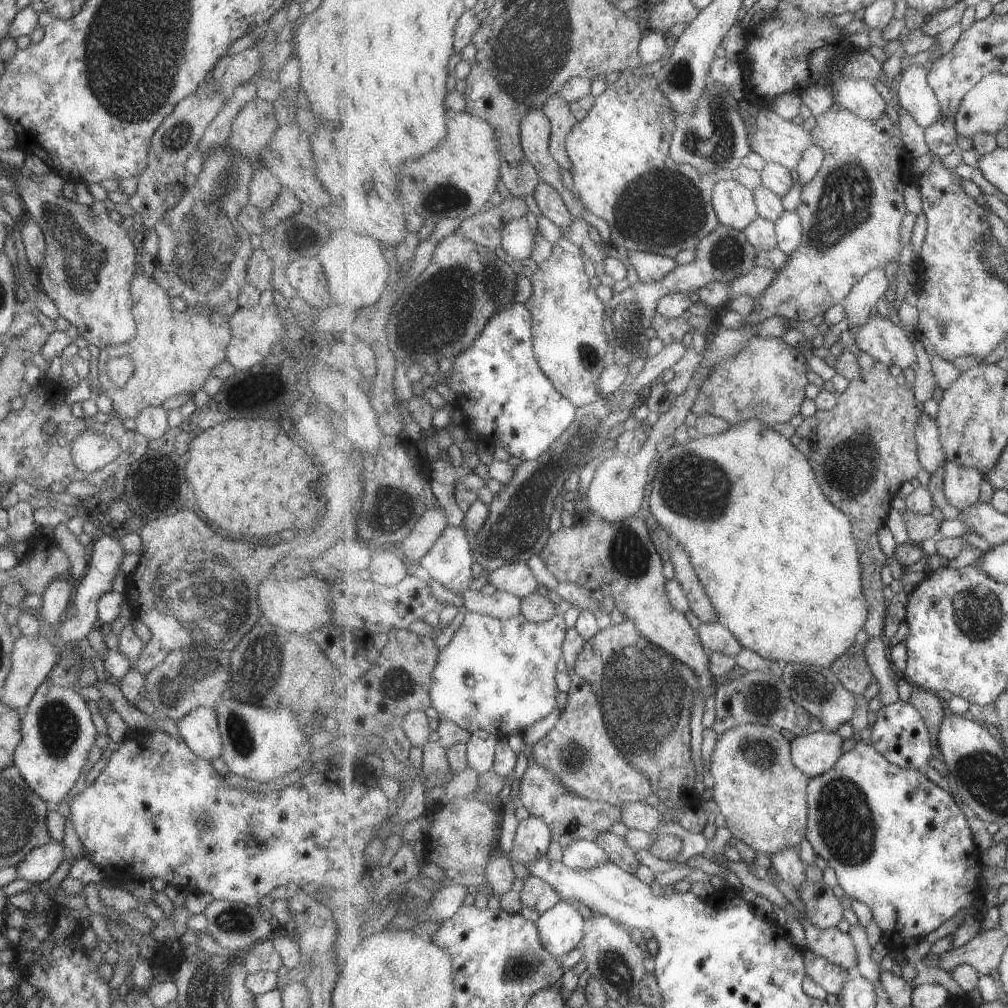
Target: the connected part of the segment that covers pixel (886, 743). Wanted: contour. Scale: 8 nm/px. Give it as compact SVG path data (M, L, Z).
M898 701L890 706L883 706L878 713L871 734L872 743L884 754L892 764L908 770L927 770L930 759L936 756L936 748L932 742L932 734L924 715L914 703Z

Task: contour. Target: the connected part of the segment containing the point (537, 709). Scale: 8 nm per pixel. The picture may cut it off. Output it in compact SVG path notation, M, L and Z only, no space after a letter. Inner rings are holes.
M468 610L461 627L449 642L449 645L441 651L440 664L435 668L432 700L433 706L439 711L440 718L444 720L448 718L448 720L460 724L462 728L466 728L466 730L470 730L470 732L473 733L482 729L489 730L492 734L497 734L500 738L509 737L512 736L512 734L522 734L526 728L530 728L530 726L534 726L536 722L548 718L548 716L558 708L559 690L556 674L558 674L558 662L560 662L560 658L564 656L564 645L567 642L566 634L568 633L568 624L566 624L562 613L554 620L549 620L545 623L535 623L526 615L516 616L516 618L511 618L510 620L502 620L501 618L496 618L496 616L490 616L490 614L480 614L479 612Z

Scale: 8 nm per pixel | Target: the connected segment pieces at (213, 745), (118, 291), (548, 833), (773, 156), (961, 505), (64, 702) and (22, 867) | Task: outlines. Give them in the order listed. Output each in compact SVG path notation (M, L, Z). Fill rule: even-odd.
M213 707L195 708L176 723L181 738L196 756L220 766L224 746Z
M55 172L48 174L42 182L30 182L24 176L22 179L16 176L16 180L19 180L17 184L20 199L28 216L32 216L38 222L44 233L46 241L44 266L40 272L33 271L38 282L44 287L46 296L56 304L60 316L76 326L79 335L87 340L88 344L104 350L106 346L130 343L137 333L133 317L134 301L130 294L130 284L134 280L137 266L136 250L127 224L113 221L102 201L94 201L88 206L64 196L63 187L66 179Z
M530 815L519 823L509 855L523 865L536 862L549 854L553 840L552 826L544 818Z
M744 100L742 108L752 152L762 156L767 163L782 163L790 169L798 168L798 164L804 158L804 152L815 144L812 131L808 132L803 125L794 124L791 120L782 118L774 108L768 105L760 106Z
M950 460L945 466L945 494L949 502L961 512L976 506L982 496L984 482L982 468L978 466L960 466Z
M49 678L44 680L36 689L32 700L28 703L25 713L22 715L22 740L14 753L14 765L20 770L24 782L28 783L30 790L38 794L50 806L56 807L64 798L68 798L70 791L88 760L90 749L98 738L98 730L92 721L92 714L86 705L85 698L74 691L74 688L62 688L56 686Z
M53 840L40 845L26 854L22 862L15 867L17 878L39 885L56 872L56 868L64 859L66 859L66 850L63 843Z

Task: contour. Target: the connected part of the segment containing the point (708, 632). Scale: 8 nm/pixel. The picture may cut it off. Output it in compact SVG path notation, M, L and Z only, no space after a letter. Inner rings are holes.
M721 622L718 624L701 623L699 631L703 643L712 652L722 652L722 654L736 657L744 650L743 644L736 638L736 635Z

